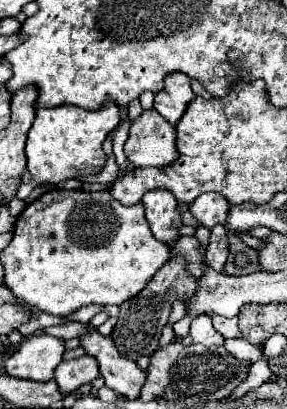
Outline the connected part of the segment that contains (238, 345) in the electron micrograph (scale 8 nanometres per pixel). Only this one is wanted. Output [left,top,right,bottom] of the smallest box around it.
[224,339,264,363]

